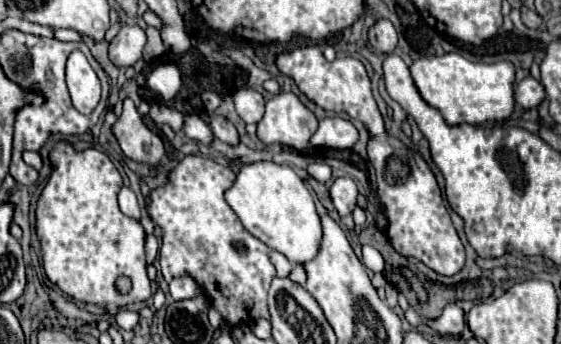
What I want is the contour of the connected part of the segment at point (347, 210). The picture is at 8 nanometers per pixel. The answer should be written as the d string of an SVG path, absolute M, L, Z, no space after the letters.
M339 177L339 179L333 181L329 191L331 191L331 199L333 199L337 213L341 217L351 215L351 211L357 205L357 185L355 185L355 181L349 179L349 177Z

